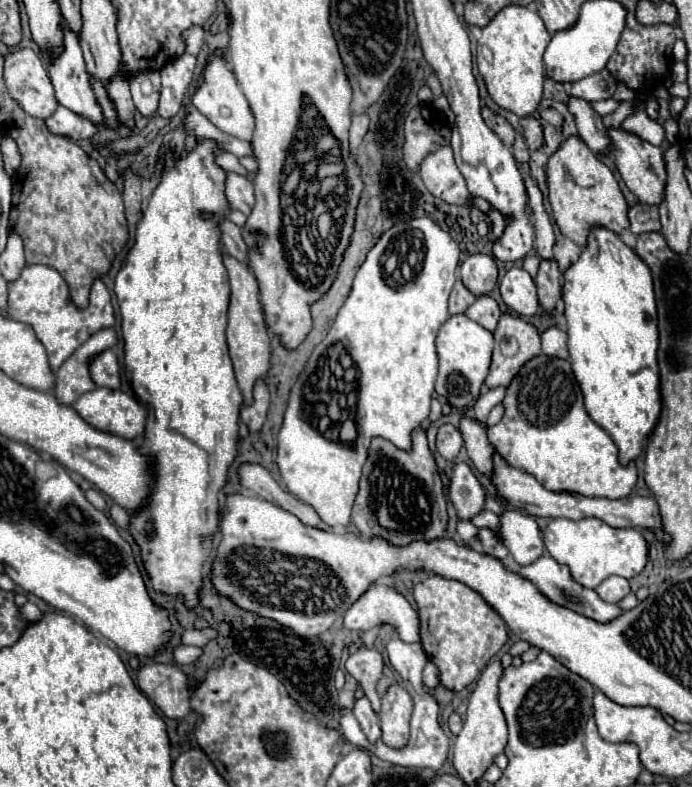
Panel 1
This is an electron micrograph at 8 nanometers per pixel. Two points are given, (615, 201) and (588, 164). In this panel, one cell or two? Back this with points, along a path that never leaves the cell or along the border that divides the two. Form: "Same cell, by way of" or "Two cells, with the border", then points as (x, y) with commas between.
Same cell, by way of (608, 180)

